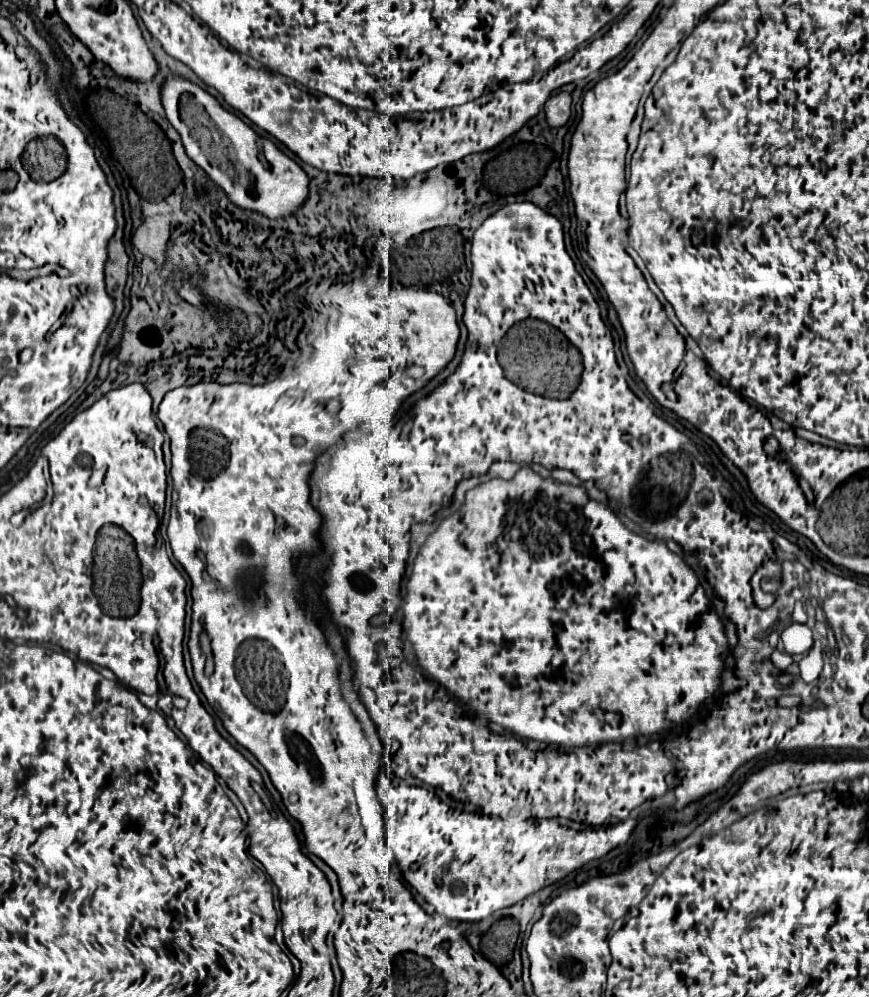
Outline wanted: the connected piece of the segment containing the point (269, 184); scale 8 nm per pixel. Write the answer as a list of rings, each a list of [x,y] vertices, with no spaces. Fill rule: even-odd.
[[[169,75],[165,79],[165,83],[161,85],[161,103],[163,103],[163,109],[165,109],[165,115],[169,119],[169,123],[177,129],[177,133],[181,135],[181,141],[183,141],[183,147],[189,155],[189,159],[193,159],[193,163],[197,163],[227,195],[229,199],[243,207],[243,209],[253,209],[253,211],[259,211],[271,219],[277,219],[277,217],[283,217],[283,215],[291,215],[295,209],[299,209],[299,205],[307,199],[307,185],[309,185],[309,179],[305,175],[305,171],[295,163],[291,161],[273,141],[265,139],[265,137],[259,137],[247,123],[243,123],[235,113],[229,113],[227,109],[221,107],[221,103],[209,95],[205,89],[201,89],[199,85],[191,83],[189,79],[181,77],[181,75]],[[181,93],[193,93],[195,95],[195,101],[205,109],[205,113],[209,115],[211,123],[229,137],[233,149],[235,149],[235,155],[237,155],[237,161],[241,163],[241,167],[245,171],[249,171],[255,181],[253,181],[253,189],[247,189],[247,187],[239,187],[239,181],[233,179],[233,175],[225,175],[225,171],[217,173],[217,167],[213,167],[207,159],[207,155],[203,153],[203,149],[199,147],[199,143],[195,143],[195,135],[189,133],[189,127],[179,119],[179,113],[177,113],[177,101],[179,101],[179,95]]]

